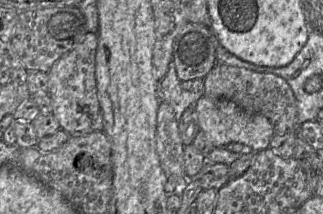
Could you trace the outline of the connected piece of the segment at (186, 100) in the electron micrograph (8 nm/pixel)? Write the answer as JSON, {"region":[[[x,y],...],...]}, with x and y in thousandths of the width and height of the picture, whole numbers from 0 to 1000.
{"region":[[[539,285],[523,299],[514,355],[495,383],[495,453],[517,477],[539,514],[542,547],[554,565],[570,519],[601,495],[622,458],[598,425],[570,421],[560,407],[542,318]]]}

